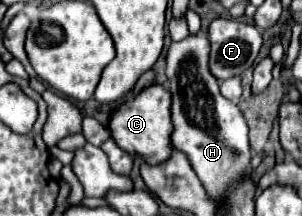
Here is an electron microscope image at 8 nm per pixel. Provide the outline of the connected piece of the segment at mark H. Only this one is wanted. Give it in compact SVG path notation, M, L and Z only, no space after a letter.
M203 33L187 35L179 43L171 43L167 49L165 75L169 79L169 91L173 97L171 105L171 143L181 149L195 173L201 177L207 193L217 199L225 193L231 181L249 175L249 129L241 109L227 101L219 93L219 79L209 71L209 39Z

